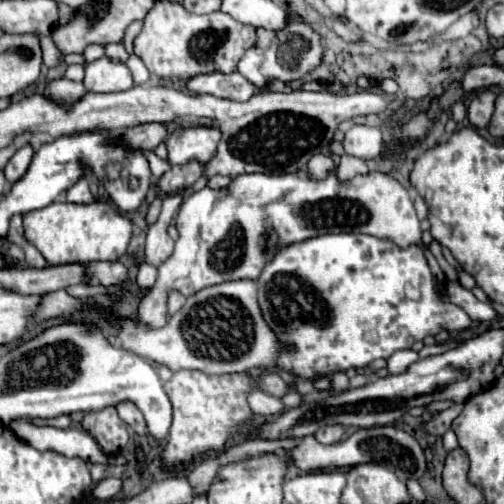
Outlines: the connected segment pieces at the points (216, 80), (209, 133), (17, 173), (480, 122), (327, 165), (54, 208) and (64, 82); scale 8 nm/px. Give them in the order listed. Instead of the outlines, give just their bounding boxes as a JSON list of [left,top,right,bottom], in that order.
[[188,72,276,102],[166,128,220,164],[4,146,34,184],[468,90,496,128],[308,154,336,178],[22,202,132,264],[42,78,86,106]]

